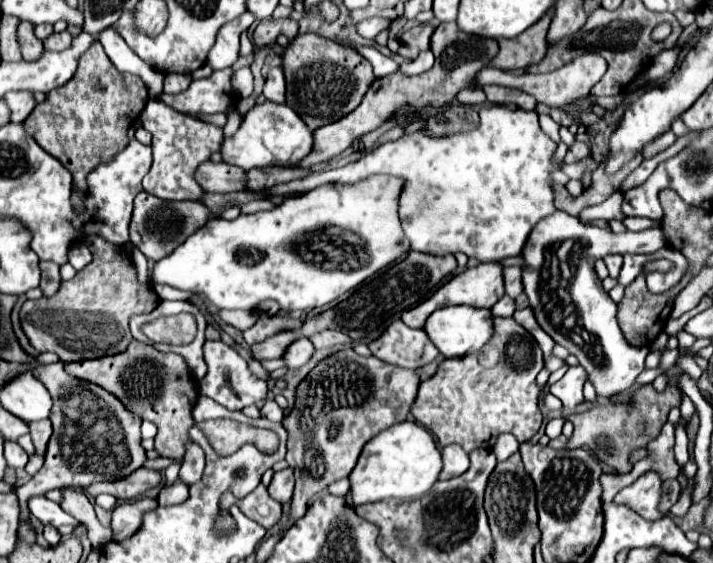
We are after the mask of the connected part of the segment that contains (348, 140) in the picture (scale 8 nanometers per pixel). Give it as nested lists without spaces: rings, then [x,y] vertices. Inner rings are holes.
[[[455,22],[441,24],[435,28],[431,36],[431,52],[435,54],[435,64],[429,72],[423,72],[419,76],[403,76],[403,74],[389,74],[385,78],[377,78],[361,104],[347,114],[345,118],[331,122],[329,126],[321,126],[313,134],[313,152],[297,164],[299,168],[311,168],[313,164],[327,162],[341,152],[345,152],[357,138],[361,138],[367,132],[373,132],[379,128],[383,122],[387,122],[403,104],[413,104],[413,106],[425,106],[433,104],[433,108],[441,108],[447,102],[451,102],[461,88],[467,88],[467,82],[487,66],[487,62],[497,54],[497,42],[491,38],[481,38],[473,34],[465,34],[457,28]]]

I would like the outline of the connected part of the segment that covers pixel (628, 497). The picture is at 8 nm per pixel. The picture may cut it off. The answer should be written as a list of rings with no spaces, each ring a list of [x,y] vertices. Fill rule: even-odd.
[[[649,470],[645,472],[643,476],[639,476],[631,486],[623,488],[617,496],[619,500],[631,504],[631,508],[635,512],[639,512],[643,518],[647,520],[659,520],[663,518],[665,514],[659,510],[659,504],[661,504],[661,478],[657,472]]]

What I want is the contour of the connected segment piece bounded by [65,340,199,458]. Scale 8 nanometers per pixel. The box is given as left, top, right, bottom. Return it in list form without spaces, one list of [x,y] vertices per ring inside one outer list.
[[[133,340],[125,352],[115,356],[103,356],[95,360],[81,360],[65,364],[67,374],[85,382],[95,382],[103,390],[109,390],[131,414],[143,420],[151,420],[157,426],[155,450],[165,458],[181,458],[187,450],[189,428],[193,426],[193,406],[197,404],[199,390],[197,380],[189,374],[189,366],[183,356],[175,352],[161,352],[151,344]]]

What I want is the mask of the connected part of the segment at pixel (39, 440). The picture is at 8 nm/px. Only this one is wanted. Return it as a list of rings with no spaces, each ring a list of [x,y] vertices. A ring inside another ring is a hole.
[[[41,420],[41,422],[29,422],[29,428],[31,428],[31,438],[33,438],[33,444],[35,444],[35,450],[39,456],[45,456],[45,450],[47,450],[47,442],[53,434],[53,428],[51,428],[51,422],[49,420]]]

